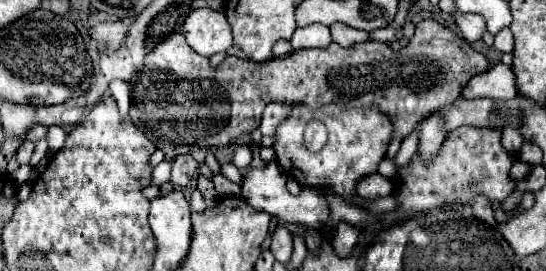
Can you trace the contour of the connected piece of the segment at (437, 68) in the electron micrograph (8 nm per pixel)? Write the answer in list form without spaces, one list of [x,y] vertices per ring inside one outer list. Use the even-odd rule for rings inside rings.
[[[425,19],[417,23],[413,37],[417,37],[417,49],[413,43],[399,51],[379,41],[365,41],[353,47],[331,43],[327,49],[297,49],[263,63],[227,57],[221,67],[211,67],[207,57],[197,55],[183,39],[183,33],[177,31],[145,57],[145,65],[139,71],[133,71],[129,81],[133,91],[129,115],[135,121],[163,119],[147,137],[165,153],[167,161],[175,159],[173,151],[215,149],[229,145],[241,133],[251,133],[259,127],[263,107],[269,101],[305,103],[311,109],[333,101],[351,101],[353,107],[377,105],[395,123],[395,139],[391,143],[401,145],[419,121],[453,103],[467,81],[479,73],[479,53],[439,21]],[[171,73],[181,73],[183,79]],[[407,95],[419,97],[419,103],[409,103],[409,111]],[[171,137],[175,145],[159,145],[159,141]]]

